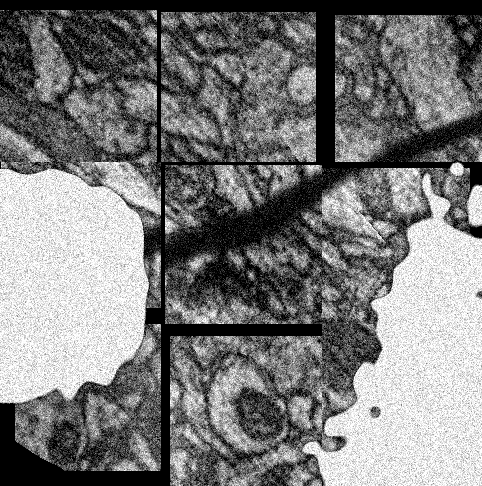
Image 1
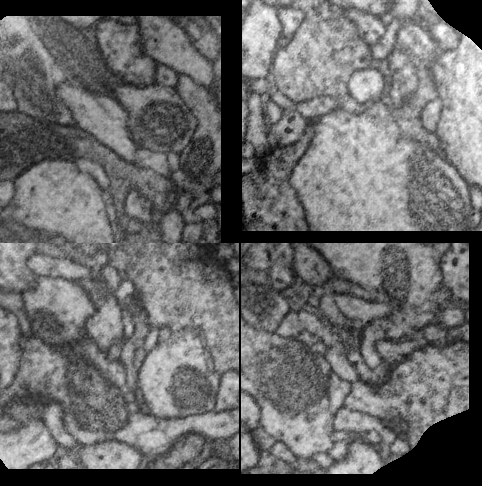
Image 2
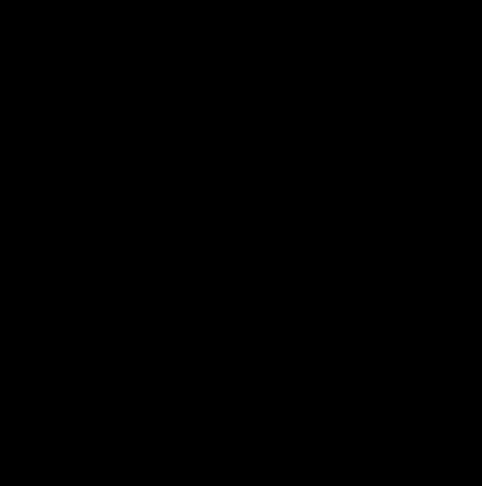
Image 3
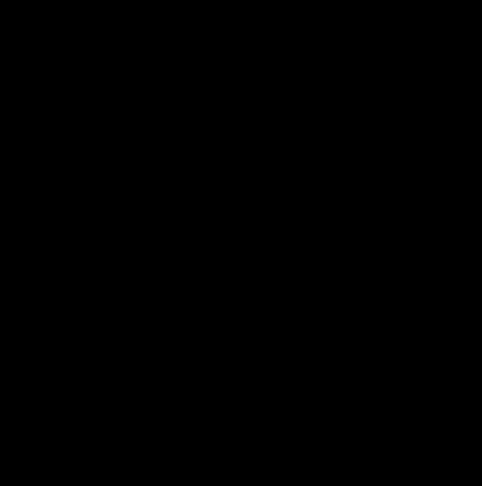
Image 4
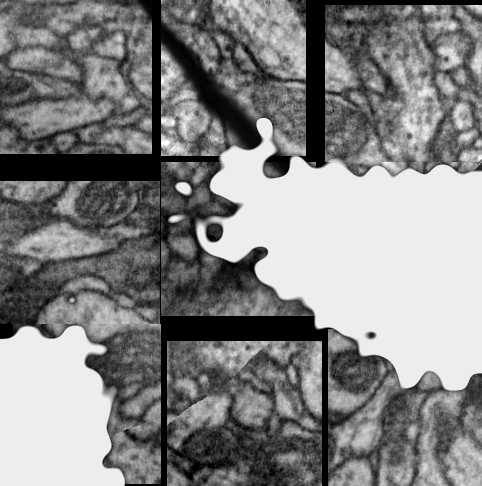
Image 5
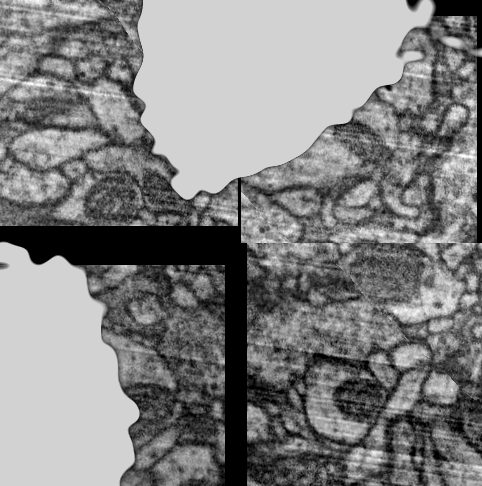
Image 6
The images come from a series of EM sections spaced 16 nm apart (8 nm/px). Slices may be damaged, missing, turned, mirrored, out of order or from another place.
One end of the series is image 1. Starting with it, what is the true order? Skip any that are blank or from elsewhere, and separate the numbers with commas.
1, 5, 2, 6

